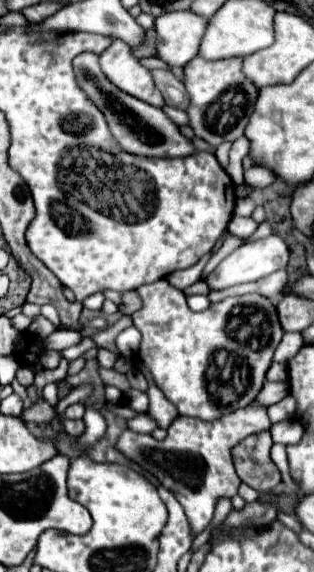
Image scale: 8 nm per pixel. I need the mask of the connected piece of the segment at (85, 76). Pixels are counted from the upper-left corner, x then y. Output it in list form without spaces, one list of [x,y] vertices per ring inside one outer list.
[[[80,53],[74,59],[74,73],[78,85],[86,91],[86,95],[90,95],[90,99],[94,99],[98,109],[106,115],[110,131],[124,151],[148,157],[182,157],[196,151],[192,143],[178,131],[178,125],[170,121],[170,117],[166,117],[162,109],[148,105],[140,99],[134,99],[124,91],[118,91],[118,87],[114,87],[100,71],[96,53]]]

